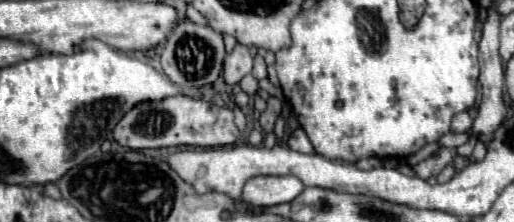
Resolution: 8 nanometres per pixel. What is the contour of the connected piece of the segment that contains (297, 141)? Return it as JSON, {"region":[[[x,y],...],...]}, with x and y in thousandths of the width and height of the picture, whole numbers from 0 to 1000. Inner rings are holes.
{"region":[[[586,577],[574,586],[574,595],[566,604],[566,622],[562,622],[562,658],[566,658],[570,676],[586,685],[586,694],[609,694],[609,685],[613,685],[605,631],[597,622],[597,604],[593,604]]]}

